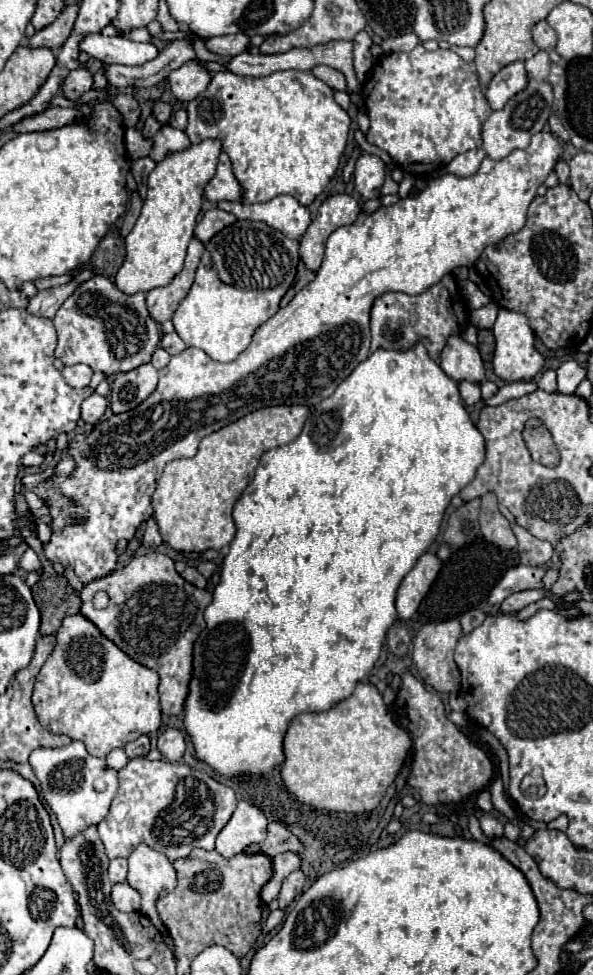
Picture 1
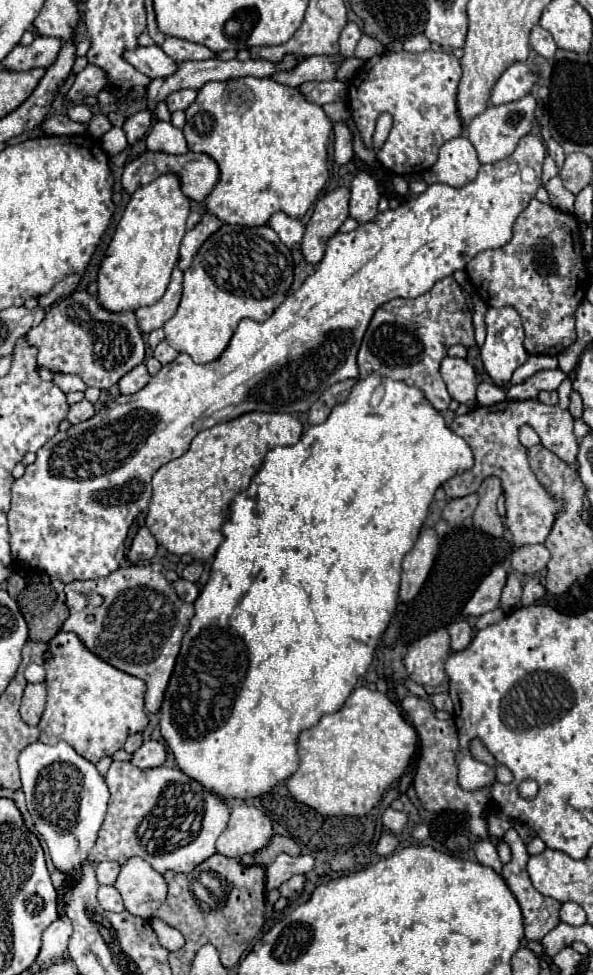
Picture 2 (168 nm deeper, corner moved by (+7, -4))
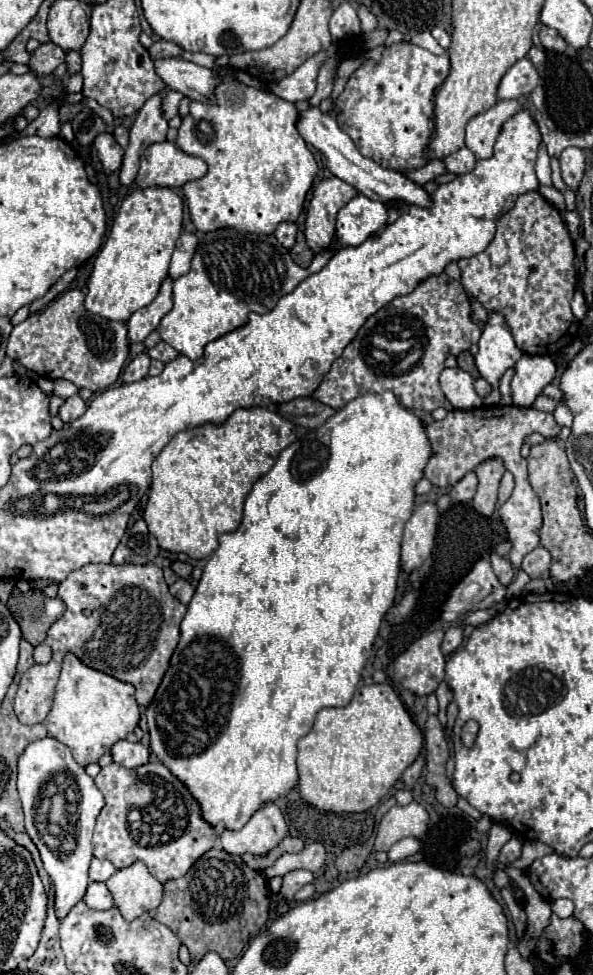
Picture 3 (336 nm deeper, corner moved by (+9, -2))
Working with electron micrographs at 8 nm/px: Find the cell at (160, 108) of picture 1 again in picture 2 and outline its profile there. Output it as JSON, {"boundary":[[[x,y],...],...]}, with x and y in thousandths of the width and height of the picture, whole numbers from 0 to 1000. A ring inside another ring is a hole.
{"boundary":[[[238,113],[238,115],[224,117],[224,119],[218,119],[218,121],[211,123],[211,127],[207,127],[207,133],[211,133],[211,137],[214,137],[218,148],[234,146],[234,144],[248,137],[255,125],[258,125],[258,117],[255,117],[251,113]]]}

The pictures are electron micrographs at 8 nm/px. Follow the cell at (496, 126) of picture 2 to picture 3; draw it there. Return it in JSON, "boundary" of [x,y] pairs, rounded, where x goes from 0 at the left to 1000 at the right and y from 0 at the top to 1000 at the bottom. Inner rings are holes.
{"boundary":[[[841,103],[821,115],[794,121],[784,131],[784,150],[804,162],[828,162],[831,146],[845,135],[845,125],[852,125],[852,121],[862,121],[872,113],[879,113],[879,107],[872,103]]]}

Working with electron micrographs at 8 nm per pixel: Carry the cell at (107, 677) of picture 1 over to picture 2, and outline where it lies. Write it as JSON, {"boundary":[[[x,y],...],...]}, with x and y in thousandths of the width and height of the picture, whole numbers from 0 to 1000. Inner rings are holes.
{"boundary":[[[99,646],[86,658],[86,675],[76,679],[76,704],[79,704],[79,724],[76,730],[62,743],[66,747],[66,759],[73,763],[96,763],[103,759],[116,761],[140,777],[147,777],[150,782],[164,784],[174,775],[191,775],[197,769],[207,767],[211,759],[221,753],[241,751],[248,747],[248,730],[245,730],[245,710],[248,710],[248,702],[238,695],[228,695],[214,689],[197,687],[194,683],[187,683],[184,679],[170,677],[167,673],[160,673],[137,656],[126,648],[110,648]]]}

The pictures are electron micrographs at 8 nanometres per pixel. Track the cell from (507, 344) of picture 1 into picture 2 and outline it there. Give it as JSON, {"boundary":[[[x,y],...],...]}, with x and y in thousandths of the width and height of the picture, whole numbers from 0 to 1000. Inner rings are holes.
{"boundary":[[[825,316],[818,322],[818,334],[821,334],[821,347],[811,357],[811,367],[821,384],[828,390],[841,396],[852,398],[852,394],[862,390],[865,382],[889,371],[892,363],[882,357],[882,334],[879,334],[879,324],[868,316]]]}

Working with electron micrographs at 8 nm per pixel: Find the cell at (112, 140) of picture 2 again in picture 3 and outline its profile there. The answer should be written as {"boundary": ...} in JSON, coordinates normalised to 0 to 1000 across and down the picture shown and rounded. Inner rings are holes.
{"boundary":[[[177,135],[177,137],[164,139],[157,148],[160,148],[164,156],[167,156],[167,164],[174,168],[174,176],[180,181],[191,178],[191,176],[197,176],[201,170],[204,170],[204,164],[207,164],[207,152],[197,150],[197,146],[191,144],[191,139]]]}

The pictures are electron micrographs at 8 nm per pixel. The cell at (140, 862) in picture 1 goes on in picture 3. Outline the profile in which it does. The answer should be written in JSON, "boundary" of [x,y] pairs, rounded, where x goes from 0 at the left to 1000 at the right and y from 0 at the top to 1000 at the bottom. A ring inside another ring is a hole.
{"boundary":[[[241,884],[197,892],[177,907],[191,919],[191,927],[211,944],[228,944],[238,937],[255,935],[268,929],[275,919],[275,907],[248,894]]]}

